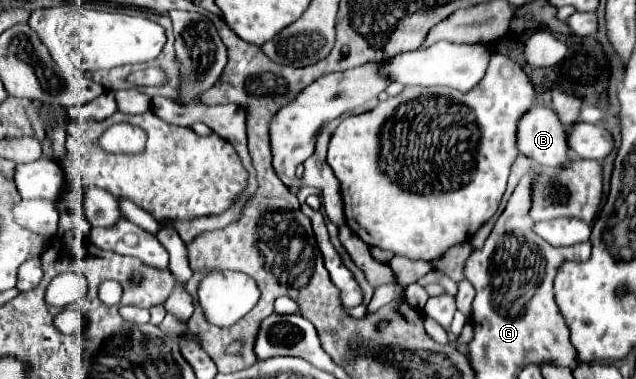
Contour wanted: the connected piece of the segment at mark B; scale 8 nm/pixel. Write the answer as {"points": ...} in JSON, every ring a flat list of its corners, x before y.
{"points":[[544,105,530,107,518,121,518,151,536,165,560,169,568,161,564,125,556,113]]}

